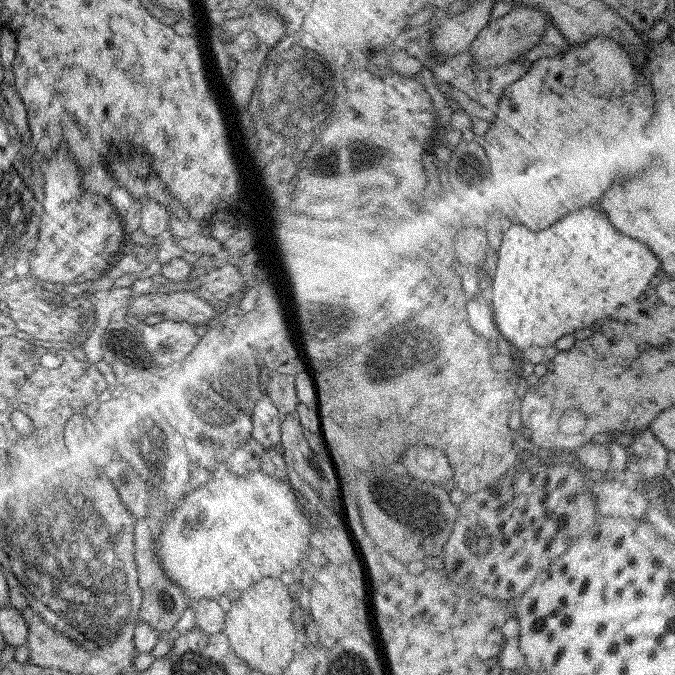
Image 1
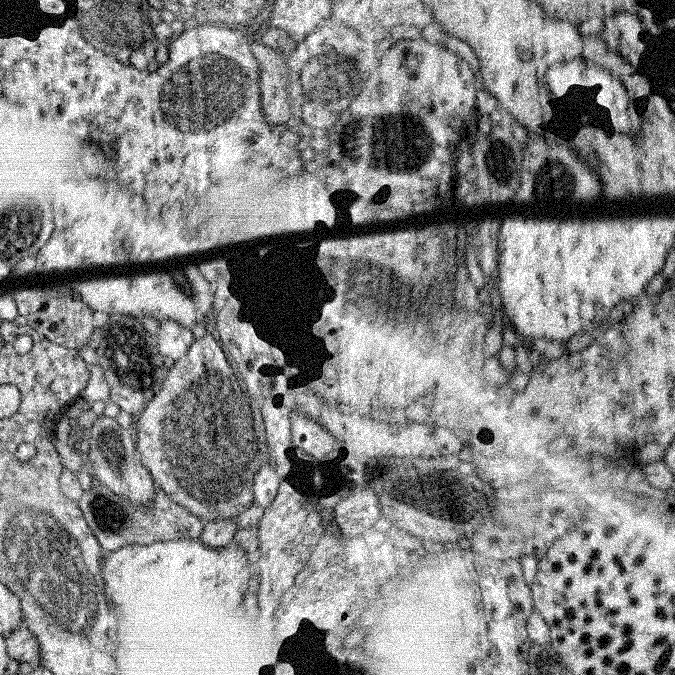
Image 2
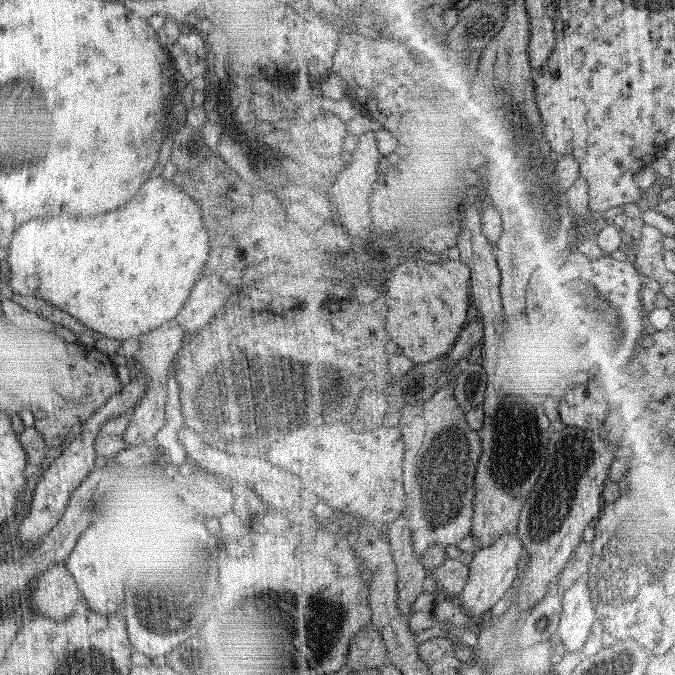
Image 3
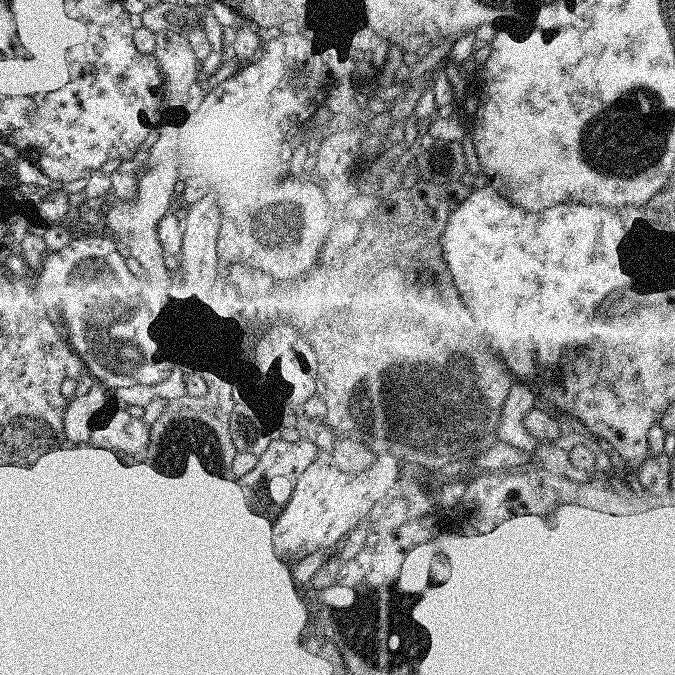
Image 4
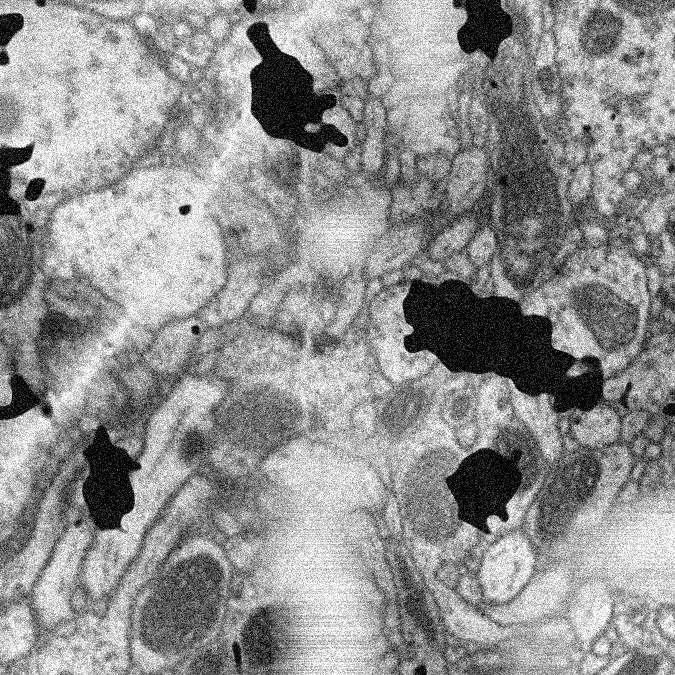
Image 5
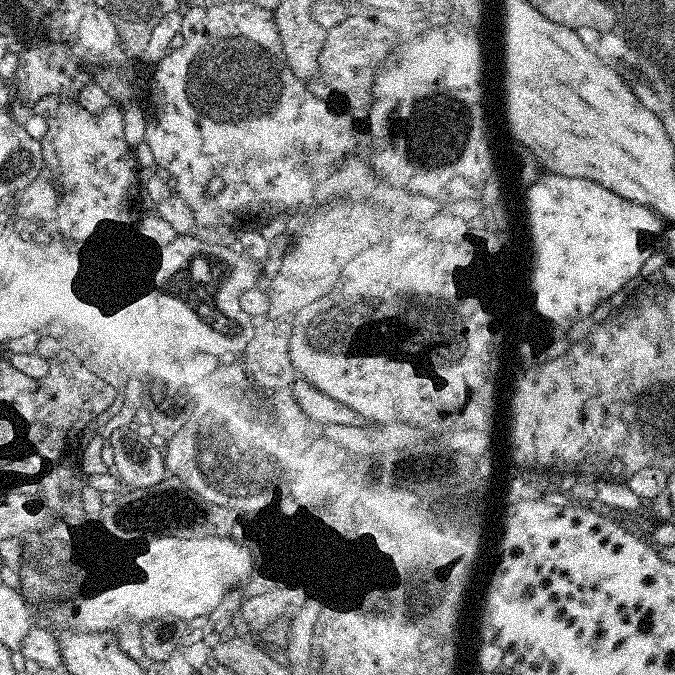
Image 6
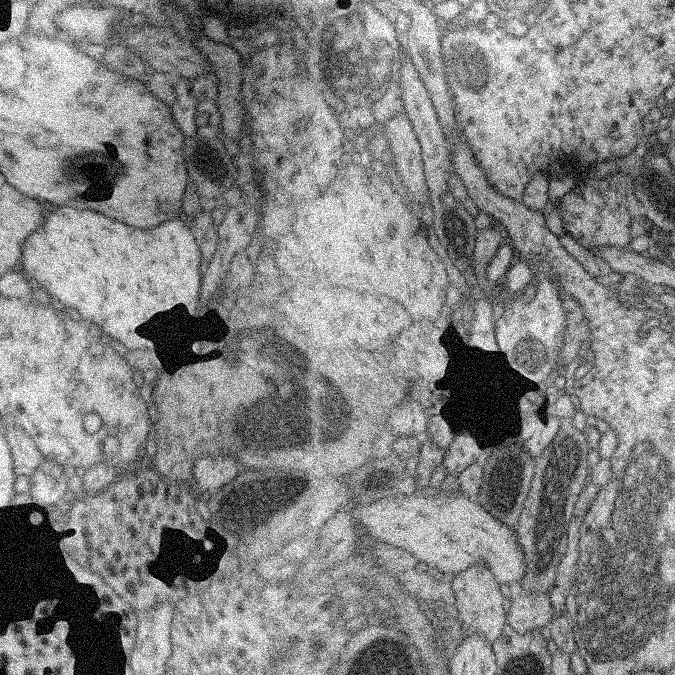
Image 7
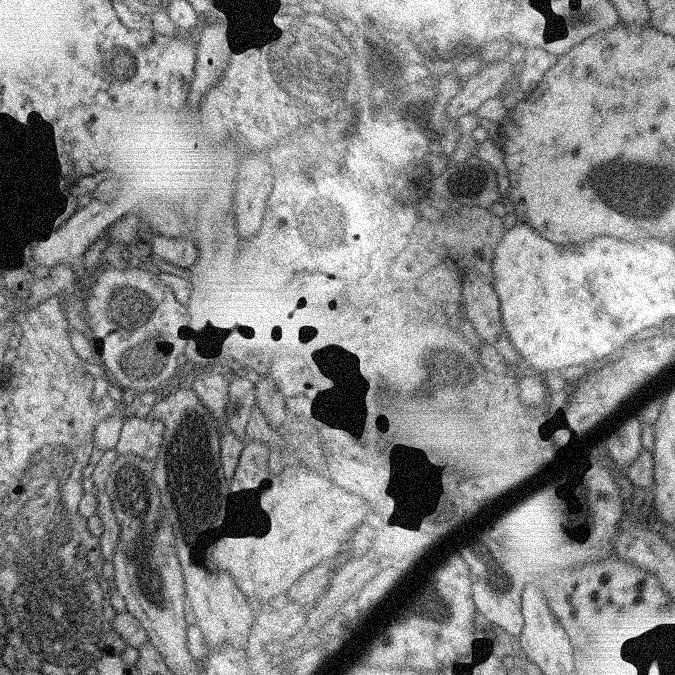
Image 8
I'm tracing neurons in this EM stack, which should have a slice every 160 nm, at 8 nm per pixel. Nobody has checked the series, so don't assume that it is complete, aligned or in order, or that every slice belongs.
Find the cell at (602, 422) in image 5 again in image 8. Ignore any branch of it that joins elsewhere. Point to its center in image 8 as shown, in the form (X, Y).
(147, 438)

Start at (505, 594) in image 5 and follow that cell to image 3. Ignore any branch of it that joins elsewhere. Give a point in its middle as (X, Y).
(494, 572)

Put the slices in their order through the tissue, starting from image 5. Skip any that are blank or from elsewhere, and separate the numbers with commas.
5, 3, 4, 8, 7, 1, 2, 6

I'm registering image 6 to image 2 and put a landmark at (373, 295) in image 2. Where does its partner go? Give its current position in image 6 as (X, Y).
(417, 318)

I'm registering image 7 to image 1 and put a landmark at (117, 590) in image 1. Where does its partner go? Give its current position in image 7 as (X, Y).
(587, 596)

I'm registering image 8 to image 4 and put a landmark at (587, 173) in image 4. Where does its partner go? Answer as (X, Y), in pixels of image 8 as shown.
(620, 212)

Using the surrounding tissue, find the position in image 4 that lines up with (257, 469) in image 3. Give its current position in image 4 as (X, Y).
(426, 474)

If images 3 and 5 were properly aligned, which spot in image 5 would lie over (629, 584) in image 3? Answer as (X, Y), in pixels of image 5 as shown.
(632, 603)

